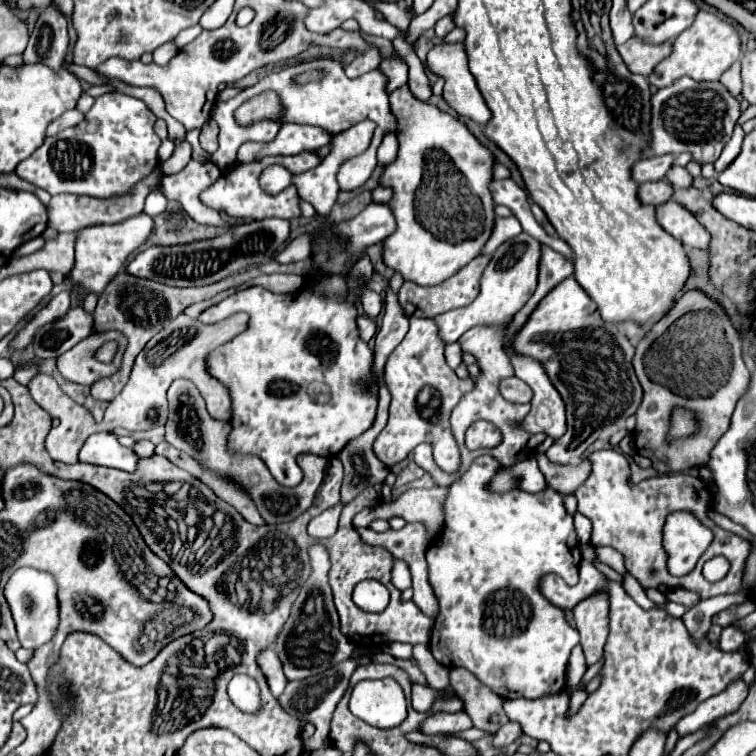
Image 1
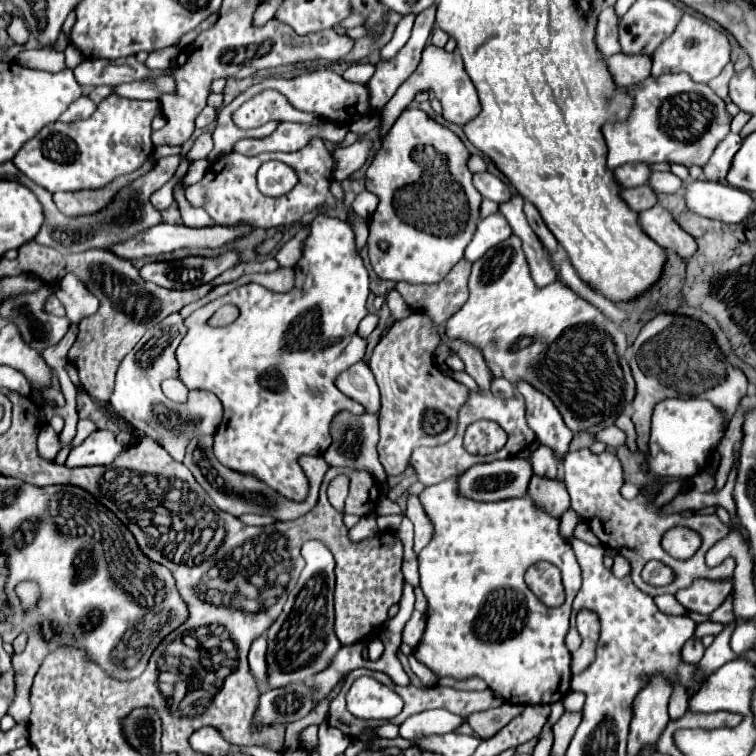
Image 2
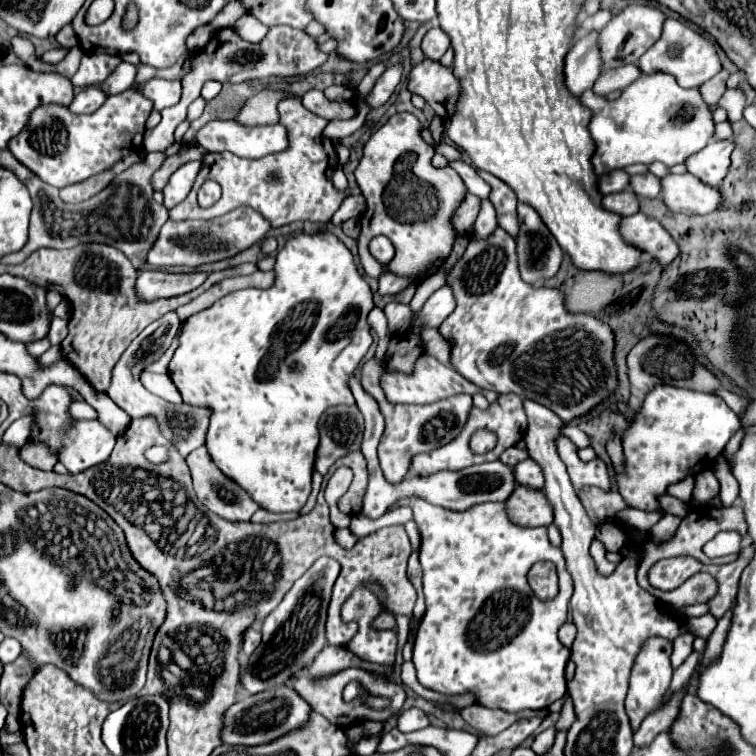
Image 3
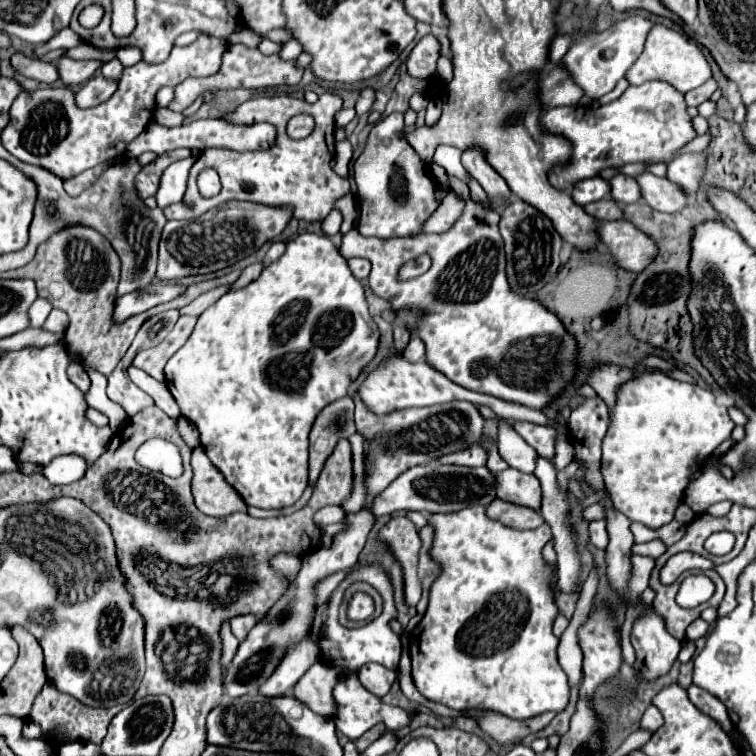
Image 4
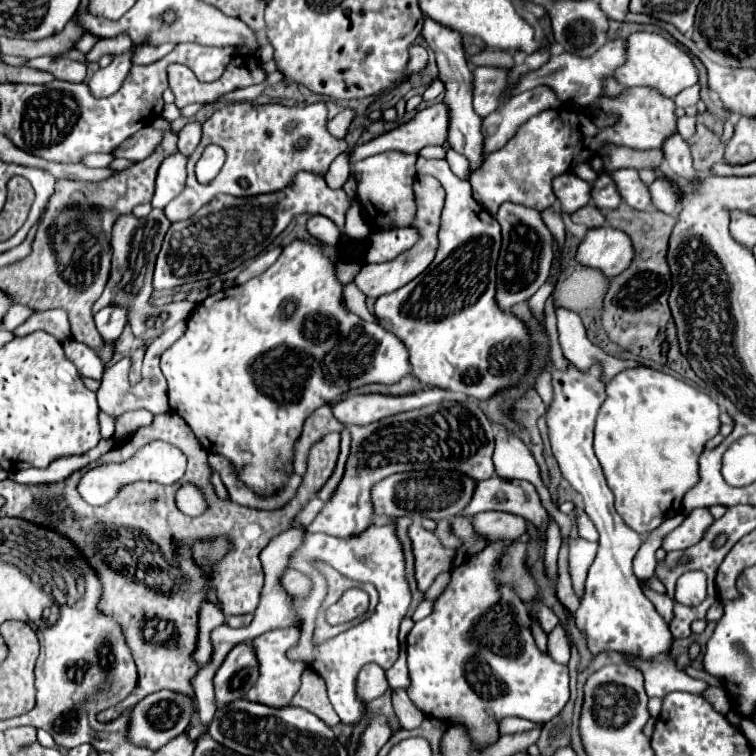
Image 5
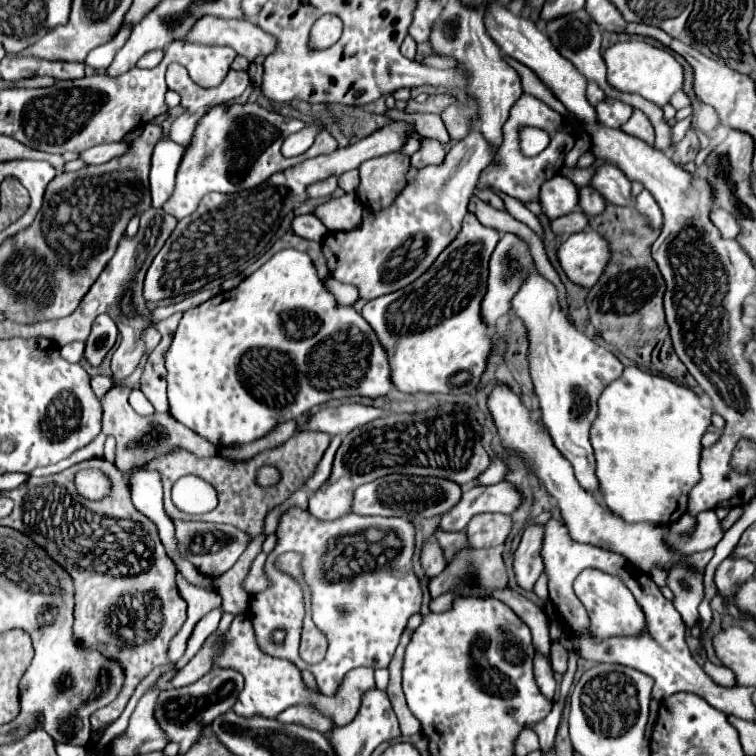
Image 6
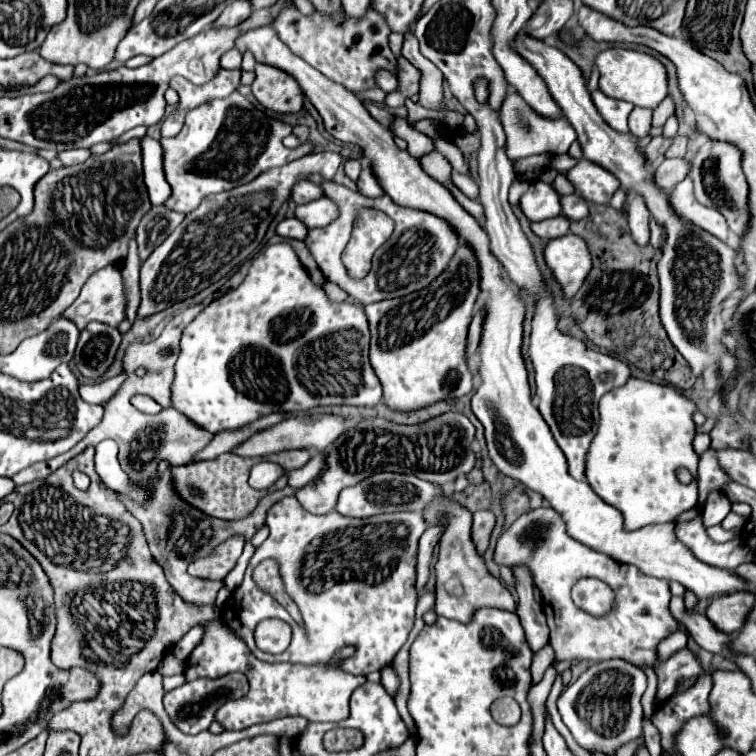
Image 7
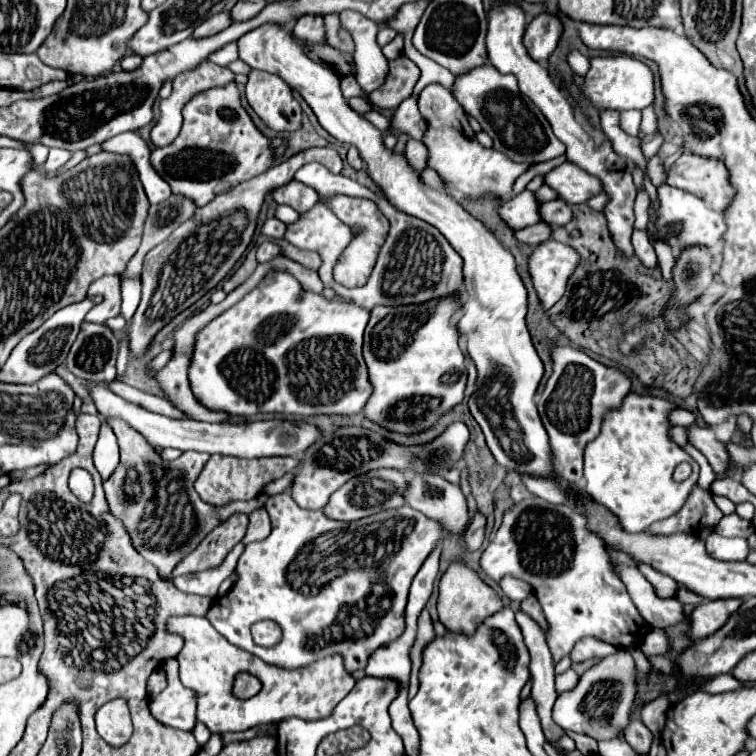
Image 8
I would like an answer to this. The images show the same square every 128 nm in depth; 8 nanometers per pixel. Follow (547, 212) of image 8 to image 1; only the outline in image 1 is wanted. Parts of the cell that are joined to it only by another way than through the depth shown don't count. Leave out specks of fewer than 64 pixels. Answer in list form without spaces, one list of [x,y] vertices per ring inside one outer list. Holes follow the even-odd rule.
[[[672,166],[672,170],[666,174],[666,178],[674,188],[688,188],[688,186],[692,186],[692,180],[694,180],[690,176],[690,172],[682,166]]]

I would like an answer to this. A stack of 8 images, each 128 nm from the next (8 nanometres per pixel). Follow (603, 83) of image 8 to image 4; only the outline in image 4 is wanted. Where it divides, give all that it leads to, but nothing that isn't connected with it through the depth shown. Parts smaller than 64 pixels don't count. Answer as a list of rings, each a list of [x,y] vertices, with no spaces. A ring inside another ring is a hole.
[[[656,24],[650,30],[644,52],[640,54],[638,62],[626,74],[626,80],[630,84],[644,84],[648,80],[664,80],[680,92],[690,92],[698,88],[700,84],[704,84],[708,78],[712,78],[712,68],[702,48],[692,38],[688,38],[684,32],[676,32],[672,28],[666,28],[664,24]]]

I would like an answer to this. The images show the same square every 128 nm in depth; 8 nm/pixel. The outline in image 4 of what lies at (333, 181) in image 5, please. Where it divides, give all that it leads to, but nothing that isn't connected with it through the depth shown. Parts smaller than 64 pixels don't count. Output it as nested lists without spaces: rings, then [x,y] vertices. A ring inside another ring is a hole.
[[[342,140],[336,144],[336,156],[334,156],[334,172],[338,176],[344,176],[348,174],[348,164],[350,164],[350,158],[352,158],[352,146],[348,140]]]

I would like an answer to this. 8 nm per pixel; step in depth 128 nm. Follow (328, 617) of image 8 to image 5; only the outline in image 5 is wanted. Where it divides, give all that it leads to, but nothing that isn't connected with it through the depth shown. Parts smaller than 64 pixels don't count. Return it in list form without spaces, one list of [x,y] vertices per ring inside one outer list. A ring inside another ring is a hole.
[[[370,526],[362,536],[340,540],[328,534],[306,534],[304,546],[296,552],[296,556],[312,556],[322,558],[326,564],[330,564],[334,570],[348,578],[356,578],[360,582],[372,582],[378,588],[380,602],[376,612],[364,620],[358,626],[352,626],[350,630],[326,640],[324,644],[316,644],[310,654],[300,654],[300,644],[292,650],[288,650],[290,660],[304,660],[312,670],[318,666],[318,674],[324,678],[328,686],[328,698],[340,716],[342,724],[354,726],[366,716],[366,702],[360,700],[356,692],[356,678],[364,664],[374,662],[380,664],[384,670],[391,668],[398,660],[400,643],[398,640],[399,626],[402,618],[408,612],[410,606],[410,592],[406,582],[406,570],[404,570],[404,554],[400,548],[400,542],[394,534],[394,526]]]

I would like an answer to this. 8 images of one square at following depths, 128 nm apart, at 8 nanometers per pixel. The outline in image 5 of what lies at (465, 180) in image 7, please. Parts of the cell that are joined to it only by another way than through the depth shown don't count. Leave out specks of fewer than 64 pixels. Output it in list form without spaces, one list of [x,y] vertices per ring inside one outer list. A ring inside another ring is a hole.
[[[506,202],[500,206],[496,220],[502,226],[502,250],[496,268],[496,300],[500,308],[510,310],[514,304],[532,298],[532,294],[550,276],[550,266],[554,258],[554,236],[544,224],[540,210],[530,206]]]

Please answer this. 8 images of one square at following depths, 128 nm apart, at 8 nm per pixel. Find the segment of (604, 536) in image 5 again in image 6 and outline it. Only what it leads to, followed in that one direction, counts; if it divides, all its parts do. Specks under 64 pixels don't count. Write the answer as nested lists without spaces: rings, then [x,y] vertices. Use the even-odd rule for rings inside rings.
[[[536,270],[512,300],[512,308],[528,326],[530,376],[534,382],[534,392],[540,400],[542,422],[558,452],[572,464],[578,484],[600,504],[604,504],[604,498],[600,498],[600,486],[596,482],[596,460],[588,440],[588,430],[598,414],[596,402],[602,390],[620,378],[624,366],[610,350],[594,344],[578,328],[568,324],[558,306],[556,288]],[[584,570],[576,582],[574,590],[582,604],[586,606],[586,612],[590,616],[590,636],[600,642],[604,638],[614,638],[614,636],[636,636],[642,634],[646,622],[644,622],[644,612],[640,606],[636,606],[634,594],[620,582],[620,578],[614,578],[614,574],[604,574],[602,570]]]

